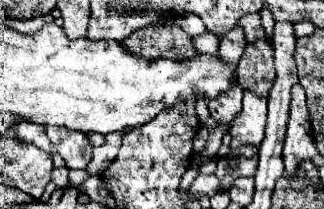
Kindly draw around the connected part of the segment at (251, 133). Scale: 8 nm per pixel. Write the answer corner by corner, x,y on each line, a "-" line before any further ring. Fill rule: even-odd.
245,91
243,95
243,109
239,111
237,119
233,119
233,127
229,133
233,137
231,147
239,145
259,145
265,135
265,121
267,121
267,97
259,97
253,91

